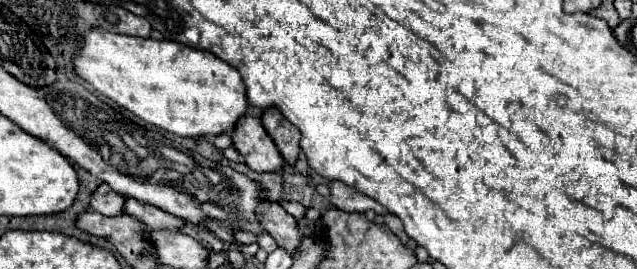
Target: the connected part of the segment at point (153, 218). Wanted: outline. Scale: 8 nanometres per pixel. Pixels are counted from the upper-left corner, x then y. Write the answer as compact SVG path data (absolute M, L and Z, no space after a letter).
M134 198L126 200L124 212L128 212L130 216L136 216L138 220L142 220L142 224L154 230L184 230L186 228L186 220L174 218L168 212L162 212L150 204L142 204L140 200L134 200Z

